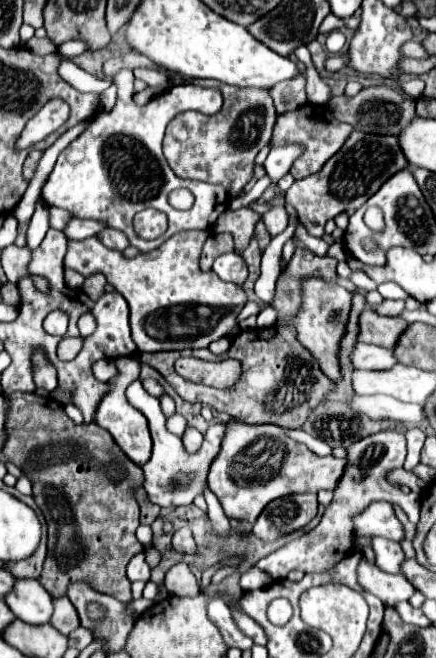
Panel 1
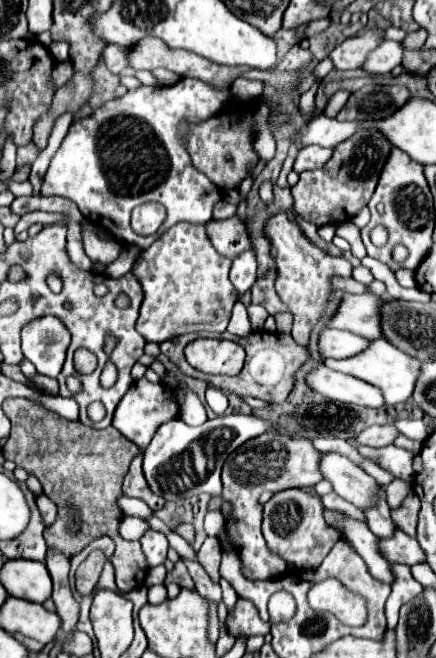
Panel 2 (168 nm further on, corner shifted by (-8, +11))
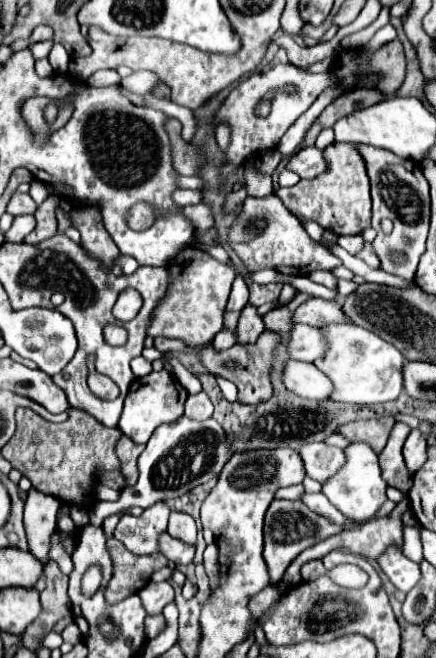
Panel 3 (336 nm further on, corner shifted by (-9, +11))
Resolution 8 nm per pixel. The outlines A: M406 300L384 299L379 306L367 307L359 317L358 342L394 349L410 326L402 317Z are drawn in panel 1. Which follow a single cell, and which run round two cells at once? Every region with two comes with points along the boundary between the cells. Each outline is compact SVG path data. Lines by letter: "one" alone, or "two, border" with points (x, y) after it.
A: two, border (373, 307), (384, 315), (401, 316)

